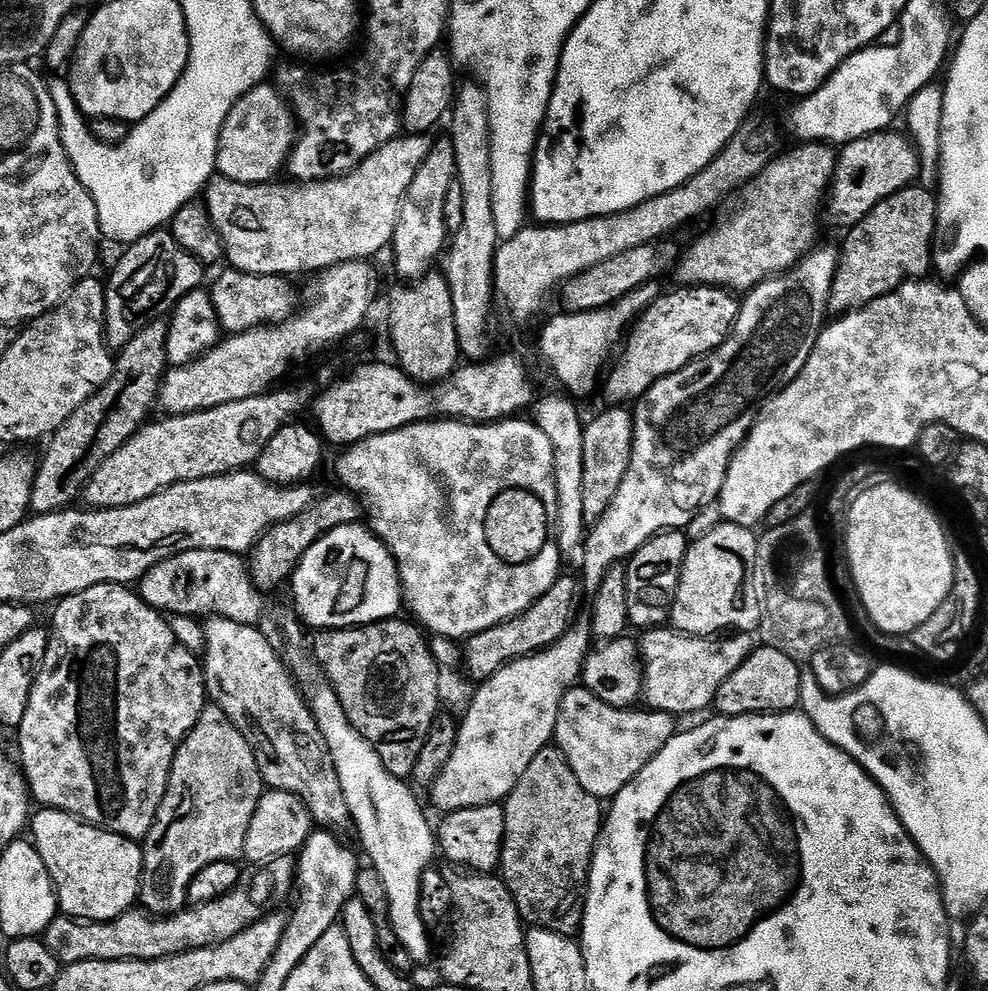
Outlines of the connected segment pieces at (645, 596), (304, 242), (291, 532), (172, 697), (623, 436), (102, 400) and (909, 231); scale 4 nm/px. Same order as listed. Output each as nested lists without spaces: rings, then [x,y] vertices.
[[[680,530],[659,532],[657,536],[647,540],[627,561],[624,585],[628,599],[628,622],[633,629],[651,630],[669,619],[672,599],[676,596],[676,587],[680,581],[680,567],[684,564],[684,556],[690,543],[689,537],[686,538],[684,535],[685,533]]]
[[[404,134],[374,150],[362,163],[343,176],[331,180],[307,182],[269,182],[266,184],[239,184],[216,174],[206,185],[206,209],[220,241],[224,244],[227,263],[235,271],[297,278],[303,272],[323,274],[328,269],[351,260],[368,260],[387,249],[396,232],[396,219],[410,182],[418,166],[432,149],[433,137],[428,134]]]
[[[346,490],[332,492],[329,496],[313,499],[308,508],[297,516],[274,524],[267,532],[261,536],[260,541],[250,553],[250,577],[257,589],[276,588],[280,583],[287,581],[295,572],[297,564],[327,532],[332,532],[336,528],[341,528],[347,524],[357,523],[358,520],[358,500]]]
[[[99,584],[93,588],[87,588],[73,596],[65,596],[55,605],[55,608],[52,628],[50,627],[48,632],[48,649],[36,673],[36,681],[30,690],[30,698],[26,706],[26,714],[18,729],[18,735],[20,735],[18,760],[22,765],[24,779],[28,781],[31,799],[35,803],[37,800],[37,805],[59,808],[62,812],[69,812],[71,816],[79,816],[81,820],[87,820],[89,824],[107,828],[137,842],[143,841],[153,820],[156,819],[156,811],[168,789],[168,775],[176,757],[176,750],[206,707],[204,670],[201,661],[197,653],[191,652],[186,646],[180,644],[171,623],[157,609],[150,607],[131,587],[123,584]]]
[[[612,406],[597,420],[587,421],[582,454],[582,510],[585,521],[595,522],[606,514],[614,494],[618,494],[618,486],[622,486],[622,478],[626,478],[634,442],[632,418],[633,413],[627,407]]]
[[[157,318],[149,320],[145,328],[139,329],[132,341],[126,347],[119,349],[112,366],[112,377],[104,383],[85,404],[78,406],[74,414],[57,431],[52,433],[47,441],[48,449],[44,457],[39,457],[34,486],[32,487],[31,511],[36,514],[45,512],[58,512],[69,507],[68,502],[81,493],[82,487],[90,479],[92,473],[106,458],[110,458],[121,448],[125,442],[140,431],[142,425],[149,419],[148,411],[152,404],[157,403],[160,394],[160,385],[164,379],[166,369],[169,367],[166,354],[166,338],[168,337],[168,320]]]
[[[909,186],[898,190],[890,198],[878,202],[866,218],[847,229],[844,252],[839,253],[832,289],[828,294],[827,311],[832,314],[847,314],[857,308],[864,308],[870,302],[896,291],[913,278],[924,278],[930,272],[932,238],[936,233],[936,206],[938,200],[931,191],[919,186]]]

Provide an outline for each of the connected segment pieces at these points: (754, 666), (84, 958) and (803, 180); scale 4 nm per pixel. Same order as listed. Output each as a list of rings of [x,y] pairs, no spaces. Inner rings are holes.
[[[760,646],[753,650],[722,682],[716,695],[715,711],[721,717],[726,716],[762,716],[777,712],[791,712],[800,704],[801,665],[792,656],[782,654],[782,650],[774,650],[767,646]]]
[[[279,856],[265,864],[255,865],[251,869],[241,871],[240,880],[222,898],[214,902],[206,902],[195,906],[185,907],[183,912],[176,912],[172,916],[153,918],[147,911],[129,910],[123,912],[113,920],[73,920],[71,916],[57,914],[50,922],[50,926],[44,933],[42,939],[46,950],[54,954],[54,958],[61,966],[77,964],[78,962],[90,962],[101,960],[102,962],[114,962],[115,960],[161,960],[167,956],[177,956],[183,952],[202,950],[210,946],[218,946],[222,942],[230,942],[234,934],[242,934],[250,926],[267,916],[273,915],[284,904],[284,899],[291,897],[296,883],[296,860],[292,856]]]
[[[804,142],[799,146],[801,148],[796,148],[793,152],[785,151],[783,154],[777,156],[772,163],[766,166],[766,170],[762,170],[755,178],[743,185],[743,187],[735,193],[734,199],[731,202],[725,203],[723,207],[719,209],[718,215],[720,215],[720,217],[717,218],[716,225],[714,225],[709,232],[702,233],[701,236],[689,246],[688,253],[685,254],[684,261],[680,264],[679,283],[681,285],[722,288],[733,294],[747,294],[751,292],[753,288],[758,287],[759,284],[764,283],[764,281],[771,280],[772,277],[781,275],[790,268],[795,268],[809,252],[817,247],[816,235],[820,232],[820,208],[822,212],[826,204],[826,197],[829,195],[832,187],[832,176],[836,172],[837,153],[823,142]]]

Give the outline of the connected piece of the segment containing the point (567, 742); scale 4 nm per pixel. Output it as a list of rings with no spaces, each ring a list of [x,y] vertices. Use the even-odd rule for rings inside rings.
[[[573,686],[564,693],[556,718],[554,744],[566,758],[570,770],[574,770],[578,782],[582,782],[587,792],[594,794],[597,798],[605,798],[604,796],[615,798],[663,750],[666,742],[670,742],[678,731],[677,717],[671,716],[668,712],[636,711],[624,711],[610,706],[602,702],[602,698],[595,696],[589,688],[583,686]]]

